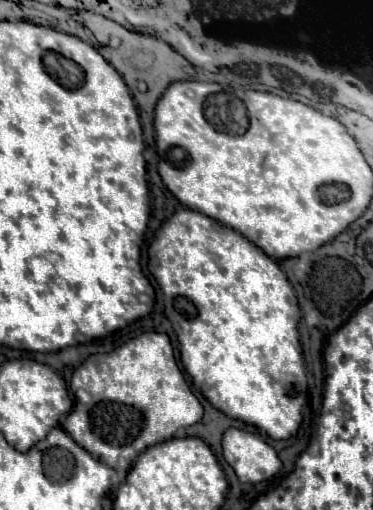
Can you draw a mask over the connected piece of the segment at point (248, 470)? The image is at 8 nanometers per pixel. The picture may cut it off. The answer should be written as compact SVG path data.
M228 428L224 432L222 446L224 460L234 468L240 482L258 484L262 480L270 480L282 468L274 448L268 446L258 434Z

